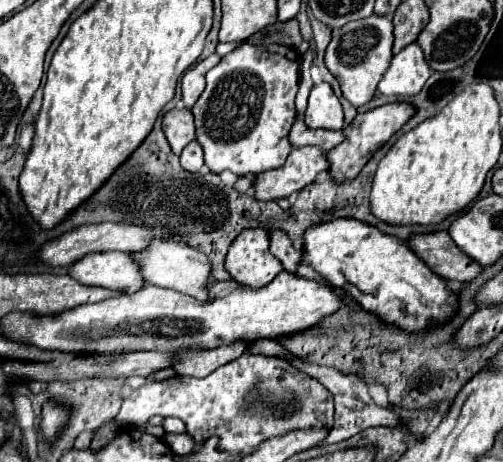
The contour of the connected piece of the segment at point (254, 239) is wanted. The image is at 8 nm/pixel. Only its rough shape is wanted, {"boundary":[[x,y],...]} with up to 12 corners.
{"boundary":[[263,228],[231,242],[225,268],[235,282],[267,286],[283,270]]}

